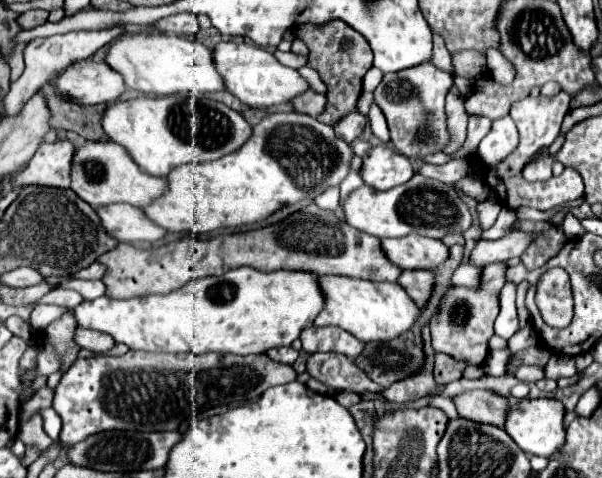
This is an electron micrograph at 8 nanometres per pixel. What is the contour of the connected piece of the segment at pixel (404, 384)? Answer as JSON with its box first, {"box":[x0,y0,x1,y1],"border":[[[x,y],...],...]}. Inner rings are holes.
{"box":[383,326,435,402],"border":[[[429,326],[421,328],[421,336],[423,336],[423,368],[419,368],[419,372],[415,372],[415,376],[395,382],[395,384],[391,384],[391,388],[387,388],[383,392],[383,396],[387,396],[387,400],[391,400],[391,402],[409,402],[409,400],[423,398],[435,386],[435,380],[433,380],[435,352],[431,348]]]}

